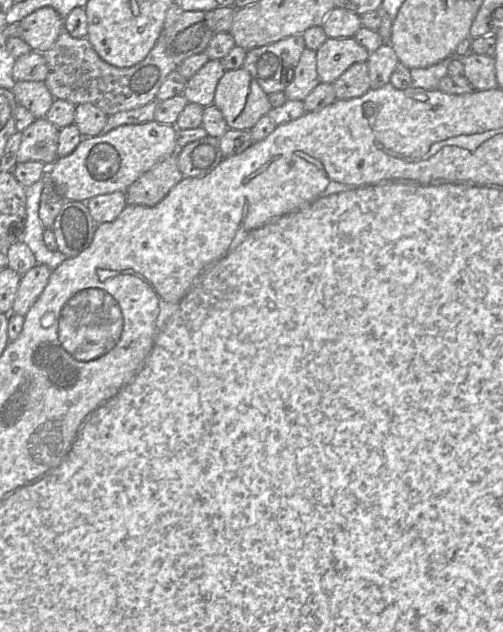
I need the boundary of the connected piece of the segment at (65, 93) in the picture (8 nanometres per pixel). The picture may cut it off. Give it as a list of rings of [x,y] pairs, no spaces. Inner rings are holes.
[[[65,29],[51,48],[42,54],[48,69],[44,84],[54,99],[69,101],[74,105],[90,103],[108,116],[158,101],[159,88],[169,73],[178,68],[167,53],[164,33],[161,33],[145,59],[132,67],[119,68],[108,64],[99,57],[87,38],[73,38]]]

